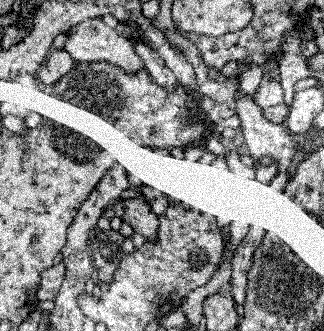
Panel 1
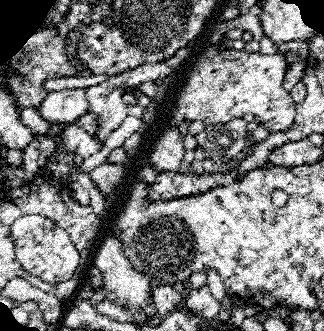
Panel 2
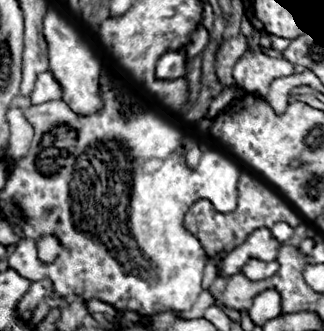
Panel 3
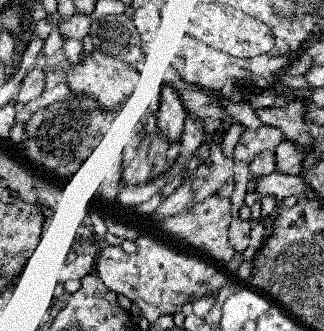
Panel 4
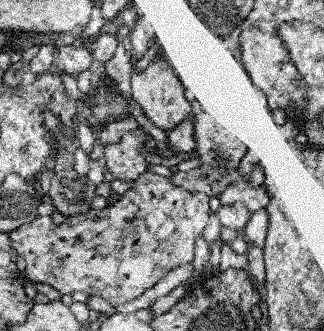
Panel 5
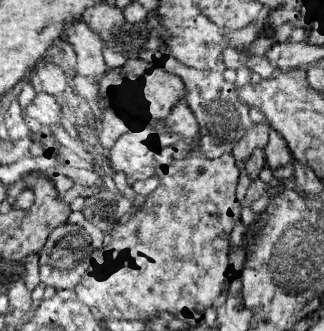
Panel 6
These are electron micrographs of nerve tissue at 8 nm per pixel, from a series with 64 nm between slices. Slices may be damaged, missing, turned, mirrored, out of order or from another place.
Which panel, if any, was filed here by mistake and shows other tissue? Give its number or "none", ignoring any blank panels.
3

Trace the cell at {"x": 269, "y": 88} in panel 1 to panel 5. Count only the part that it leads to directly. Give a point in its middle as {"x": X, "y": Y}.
{"x": 247, "y": 195}

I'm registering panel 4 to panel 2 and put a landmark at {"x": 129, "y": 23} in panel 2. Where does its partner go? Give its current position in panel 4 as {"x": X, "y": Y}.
{"x": 316, "y": 258}

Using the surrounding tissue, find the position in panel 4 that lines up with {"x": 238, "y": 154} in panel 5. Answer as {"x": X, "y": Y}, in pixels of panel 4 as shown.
{"x": 227, "y": 115}

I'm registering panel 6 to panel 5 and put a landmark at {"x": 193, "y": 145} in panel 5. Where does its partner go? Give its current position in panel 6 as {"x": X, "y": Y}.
{"x": 192, "y": 113}

